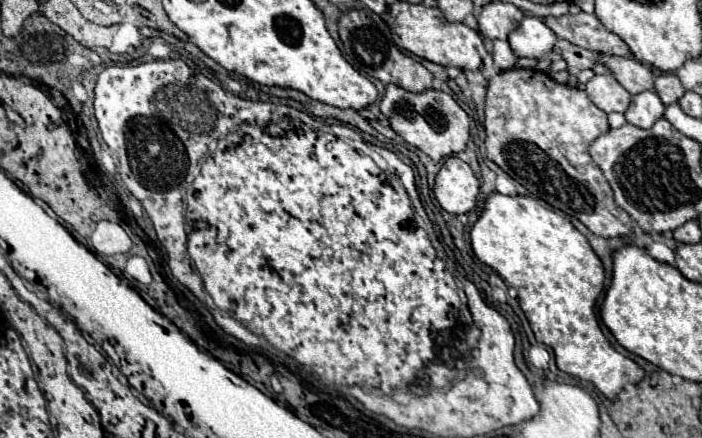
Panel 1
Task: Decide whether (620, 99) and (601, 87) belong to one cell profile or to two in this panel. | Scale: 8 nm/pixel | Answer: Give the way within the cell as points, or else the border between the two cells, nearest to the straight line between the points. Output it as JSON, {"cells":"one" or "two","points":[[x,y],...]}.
{"cells":"one","points":[[611,91]]}

